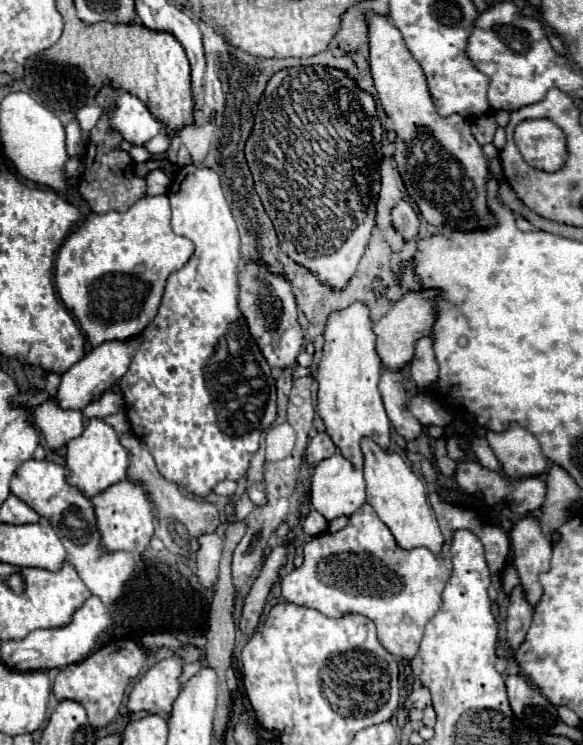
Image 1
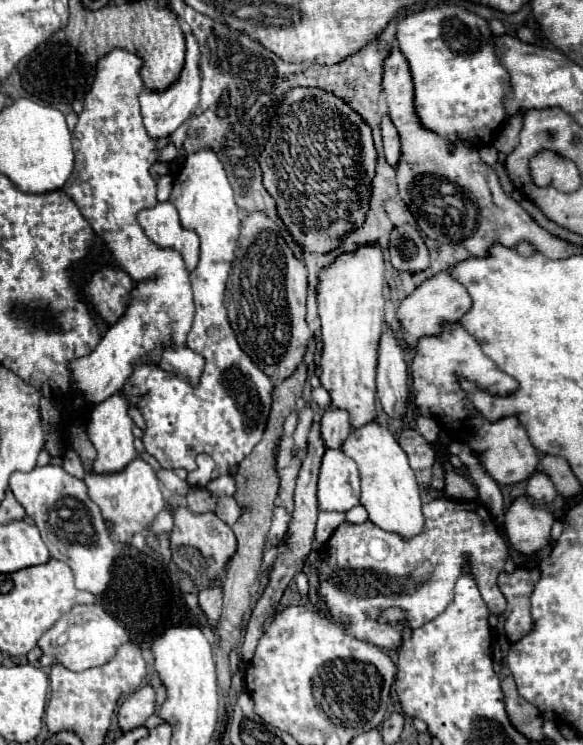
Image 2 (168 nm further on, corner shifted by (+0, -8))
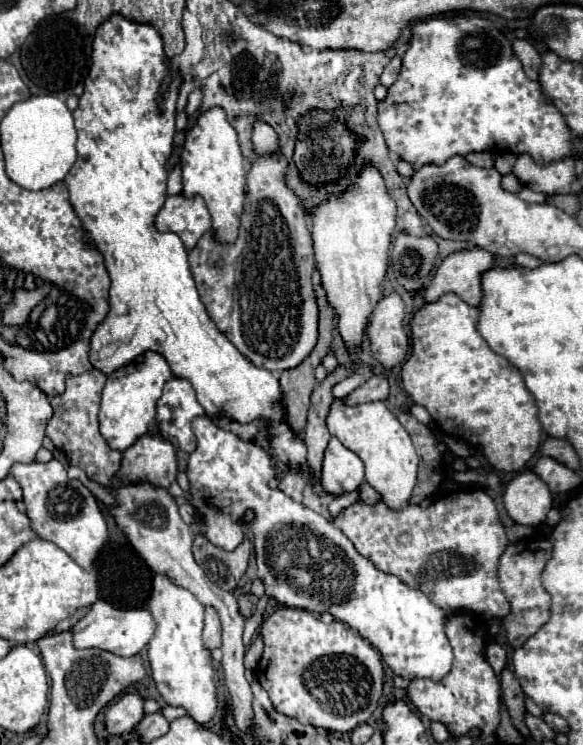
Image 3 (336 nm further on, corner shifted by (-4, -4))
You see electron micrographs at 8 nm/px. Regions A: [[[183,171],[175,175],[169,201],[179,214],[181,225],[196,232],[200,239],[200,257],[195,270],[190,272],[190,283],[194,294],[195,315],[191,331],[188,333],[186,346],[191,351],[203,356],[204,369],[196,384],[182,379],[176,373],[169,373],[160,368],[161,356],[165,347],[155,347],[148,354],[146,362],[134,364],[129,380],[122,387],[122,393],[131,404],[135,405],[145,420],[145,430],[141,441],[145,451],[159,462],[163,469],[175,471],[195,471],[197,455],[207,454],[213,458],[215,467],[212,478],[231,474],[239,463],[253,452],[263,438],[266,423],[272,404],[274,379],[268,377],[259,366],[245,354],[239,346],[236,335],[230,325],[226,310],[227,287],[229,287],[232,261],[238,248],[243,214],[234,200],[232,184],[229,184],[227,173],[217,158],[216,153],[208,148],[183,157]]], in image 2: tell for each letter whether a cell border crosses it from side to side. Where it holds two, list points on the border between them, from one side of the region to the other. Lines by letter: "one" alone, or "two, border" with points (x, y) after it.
A: one

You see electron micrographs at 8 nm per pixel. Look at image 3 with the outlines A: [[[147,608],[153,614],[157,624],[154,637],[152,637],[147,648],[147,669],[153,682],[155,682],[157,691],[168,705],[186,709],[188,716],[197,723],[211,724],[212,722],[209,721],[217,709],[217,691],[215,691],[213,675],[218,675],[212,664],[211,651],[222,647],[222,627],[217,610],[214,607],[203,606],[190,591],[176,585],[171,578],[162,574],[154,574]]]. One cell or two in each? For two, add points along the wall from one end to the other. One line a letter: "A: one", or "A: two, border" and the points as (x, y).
A: two, border (205, 607), (203, 609), (201, 640), (210, 652)

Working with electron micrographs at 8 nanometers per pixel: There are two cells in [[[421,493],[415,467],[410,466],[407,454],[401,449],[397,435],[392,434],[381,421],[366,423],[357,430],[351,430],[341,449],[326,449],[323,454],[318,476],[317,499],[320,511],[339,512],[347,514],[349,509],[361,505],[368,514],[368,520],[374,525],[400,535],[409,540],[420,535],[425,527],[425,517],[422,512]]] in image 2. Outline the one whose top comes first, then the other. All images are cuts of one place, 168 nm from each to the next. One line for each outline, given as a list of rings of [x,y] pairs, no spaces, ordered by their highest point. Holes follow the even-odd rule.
[[[381,421],[366,423],[351,430],[341,451],[357,463],[360,474],[360,505],[365,508],[368,520],[374,525],[409,540],[420,535],[425,527],[421,493],[415,467],[410,466],[407,454],[401,449],[397,435],[392,434]]]
[[[326,449],[323,454],[317,489],[318,508],[320,511],[347,514],[349,509],[360,504],[360,474],[357,463],[341,449]]]

